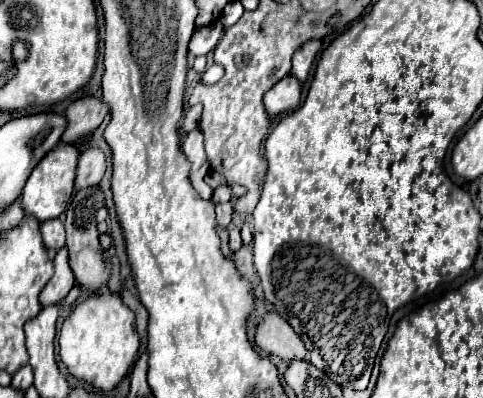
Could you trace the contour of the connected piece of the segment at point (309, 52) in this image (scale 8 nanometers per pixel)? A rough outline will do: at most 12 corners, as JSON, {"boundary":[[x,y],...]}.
{"boundary":[[308,41],[292,57],[292,75],[306,81],[320,47]]}

